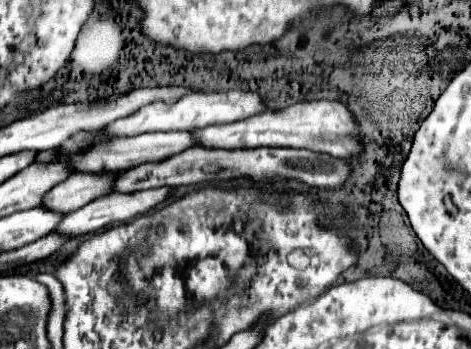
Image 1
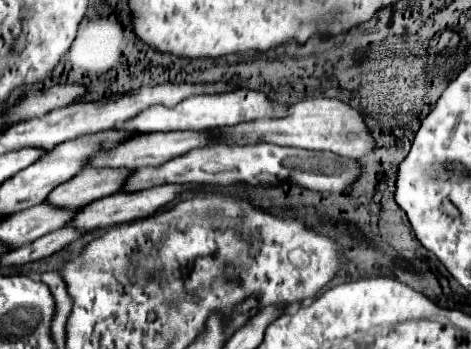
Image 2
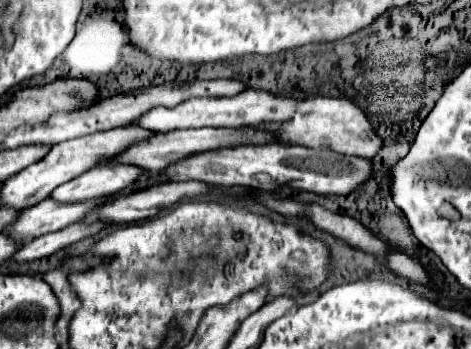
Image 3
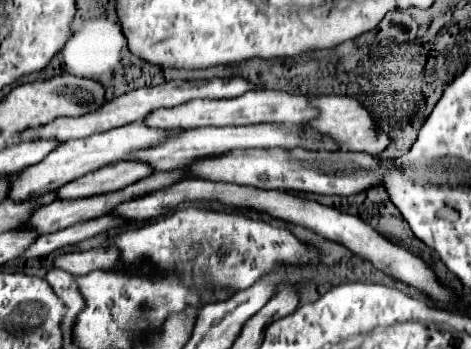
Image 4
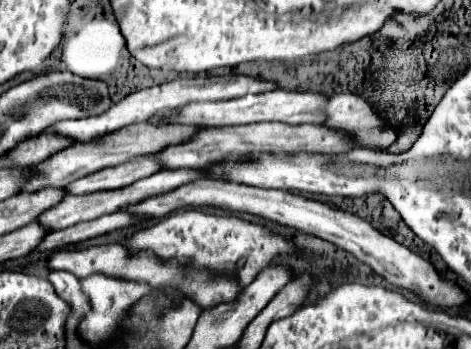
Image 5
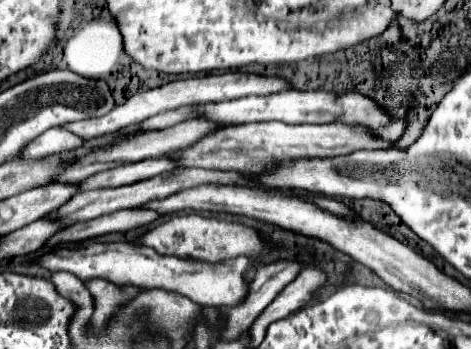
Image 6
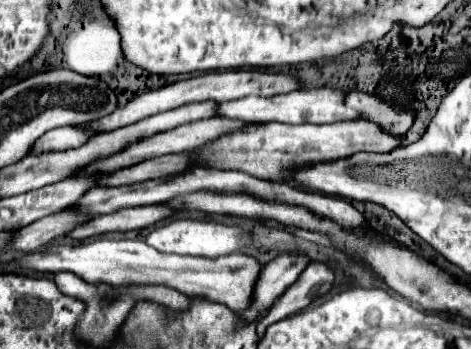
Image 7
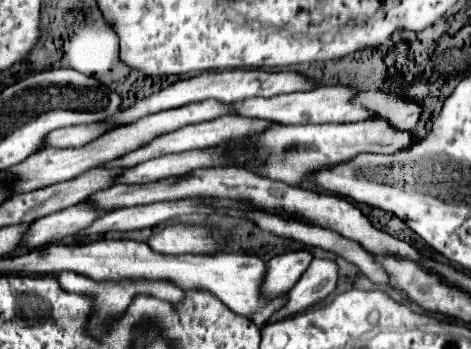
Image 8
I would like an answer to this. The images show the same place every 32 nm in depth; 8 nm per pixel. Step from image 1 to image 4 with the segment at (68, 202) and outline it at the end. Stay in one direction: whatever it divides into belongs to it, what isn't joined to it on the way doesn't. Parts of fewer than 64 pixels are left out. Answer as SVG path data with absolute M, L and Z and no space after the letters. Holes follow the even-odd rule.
M136 160L116 162L106 168L98 168L96 172L88 172L80 176L78 180L72 180L70 184L64 184L56 190L58 200L76 200L76 198L88 198L88 196L100 196L108 192L122 190L146 176L152 174L152 168L148 164L138 164Z

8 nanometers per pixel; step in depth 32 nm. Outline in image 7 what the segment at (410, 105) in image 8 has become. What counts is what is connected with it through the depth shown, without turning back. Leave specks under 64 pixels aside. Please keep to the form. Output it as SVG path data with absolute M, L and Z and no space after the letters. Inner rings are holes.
M348 92L344 98L344 104L358 112L358 118L378 124L384 132L392 136L404 136L408 128L412 126L414 110L398 110L394 106L388 106L384 100L364 94L364 92Z

